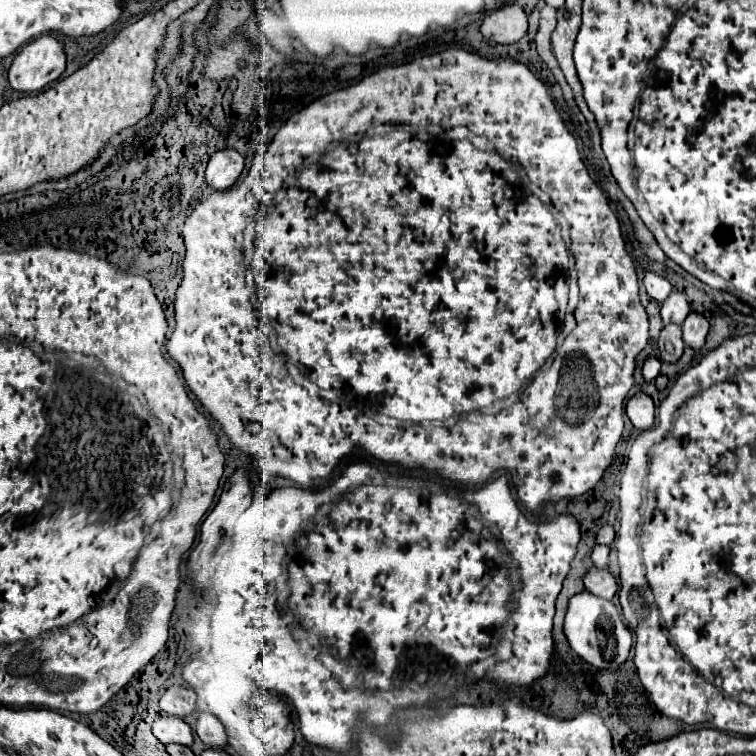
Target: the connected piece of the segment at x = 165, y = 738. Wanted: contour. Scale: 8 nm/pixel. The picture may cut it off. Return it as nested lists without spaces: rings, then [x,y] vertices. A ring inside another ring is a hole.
[[[160,716],[160,718],[152,724],[152,732],[154,732],[154,736],[156,736],[162,744],[192,746],[192,742],[194,742],[190,726],[188,726],[184,720],[180,720],[180,718]]]

